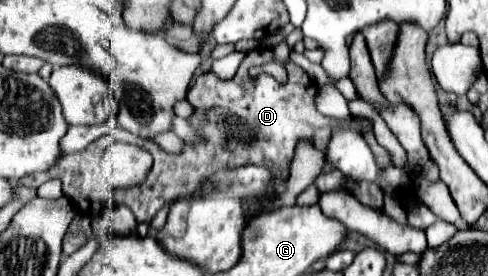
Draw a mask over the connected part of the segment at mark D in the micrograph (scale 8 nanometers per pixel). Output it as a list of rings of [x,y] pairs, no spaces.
[[[256,48],[252,52],[246,54],[246,58],[242,60],[236,76],[232,80],[220,80],[214,74],[206,72],[200,74],[194,82],[194,88],[190,90],[190,94],[194,92],[194,128],[202,134],[202,142],[200,144],[190,144],[186,142],[180,154],[170,154],[164,152],[160,146],[150,146],[150,144],[138,144],[134,140],[130,140],[130,134],[124,130],[124,140],[132,142],[144,150],[148,150],[154,158],[152,170],[148,172],[146,180],[140,182],[138,186],[132,186],[128,190],[124,190],[124,204],[134,212],[138,222],[150,222],[156,212],[160,208],[164,208],[164,204],[184,196],[184,194],[196,194],[196,190],[200,190],[200,180],[210,176],[212,172],[220,170],[220,168],[236,168],[236,166],[244,166],[244,164],[254,164],[254,166],[264,166],[264,168],[272,168],[272,172],[280,172],[284,168],[290,168],[292,156],[294,156],[294,146],[298,140],[302,138],[310,138],[316,148],[324,150],[328,144],[328,136],[332,134],[332,122],[326,122],[326,116],[322,116],[315,106],[315,97],[317,94],[317,84],[314,84],[306,72],[296,66],[294,62],[286,64],[288,70],[288,80],[284,84],[280,84],[276,78],[268,76],[268,74],[260,74],[258,78],[252,78],[248,74],[248,70],[256,64],[264,64],[272,58],[272,52],[266,48]]]

